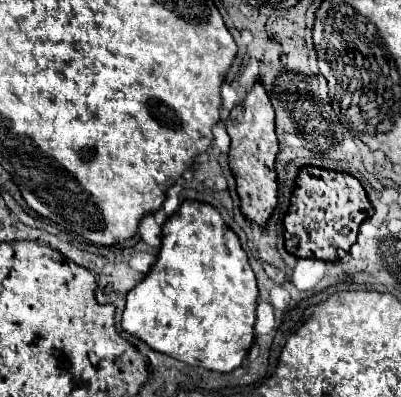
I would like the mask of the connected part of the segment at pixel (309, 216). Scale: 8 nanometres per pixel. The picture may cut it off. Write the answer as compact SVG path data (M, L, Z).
M303 166L295 178L295 188L289 198L289 210L283 220L285 228L285 248L297 258L319 258L319 260L337 260L337 248L349 250L357 240L359 224L373 214L373 208L367 200L367 194L357 178L347 172L325 170L317 166Z

